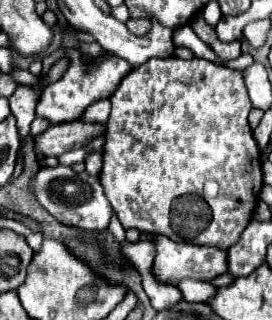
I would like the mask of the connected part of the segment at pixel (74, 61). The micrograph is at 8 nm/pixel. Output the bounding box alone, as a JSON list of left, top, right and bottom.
[35,37,131,123]

